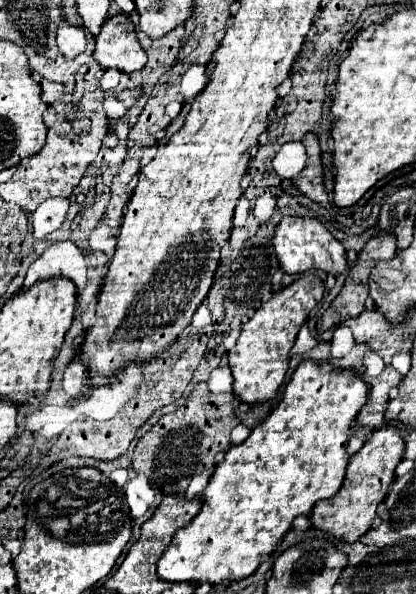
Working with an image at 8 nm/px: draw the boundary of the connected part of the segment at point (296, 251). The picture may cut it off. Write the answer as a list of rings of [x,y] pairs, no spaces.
[[[284,216],[276,226],[272,244],[278,256],[280,268],[288,274],[296,274],[304,270],[326,270],[330,274],[342,274],[346,270],[346,248],[316,218]]]

